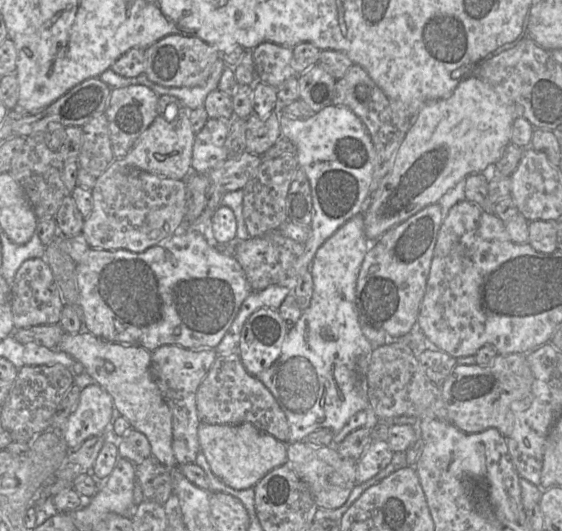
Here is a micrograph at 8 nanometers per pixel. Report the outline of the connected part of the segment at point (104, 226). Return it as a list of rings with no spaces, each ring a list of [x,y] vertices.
[[[115,159],[104,173],[96,178],[91,193],[92,211],[85,218],[82,227],[82,235],[90,248],[140,253],[169,239],[178,232],[179,226],[185,220],[185,181],[161,178],[128,164],[125,159]]]

